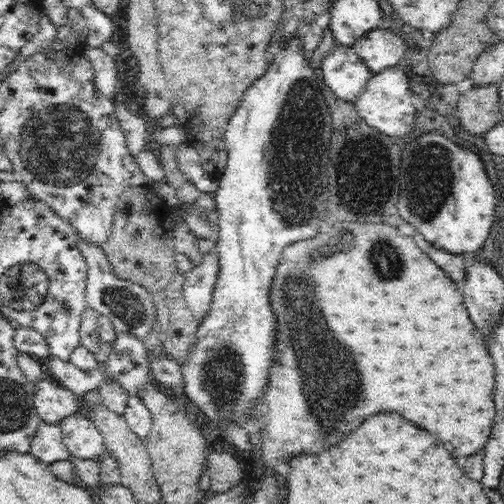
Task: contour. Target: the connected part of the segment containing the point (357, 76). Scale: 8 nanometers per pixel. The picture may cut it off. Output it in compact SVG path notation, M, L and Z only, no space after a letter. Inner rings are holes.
M336 46L321 66L325 83L342 100L355 103L367 90L375 74L366 67L356 50Z

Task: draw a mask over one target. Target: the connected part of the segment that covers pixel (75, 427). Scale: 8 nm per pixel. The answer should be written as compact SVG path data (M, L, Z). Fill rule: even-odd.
M80 411L60 424L63 441L71 458L100 461L104 451L102 433L88 419L86 412Z

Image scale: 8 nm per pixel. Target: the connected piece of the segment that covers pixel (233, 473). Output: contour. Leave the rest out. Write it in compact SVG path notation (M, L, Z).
M208 452L205 471L210 481L208 495L228 492L244 478L240 461L225 452Z

